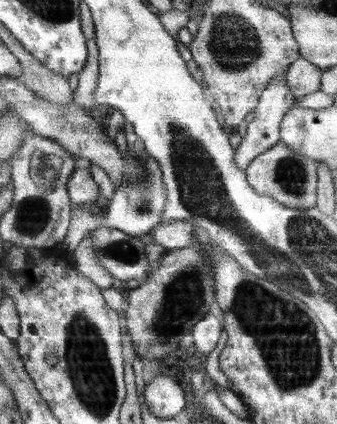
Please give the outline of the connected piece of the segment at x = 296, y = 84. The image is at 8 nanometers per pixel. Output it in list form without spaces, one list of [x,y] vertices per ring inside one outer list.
[[[296,58],[287,67],[283,78],[293,95],[293,99],[300,99],[302,95],[308,95],[319,90],[321,69],[304,58]]]

